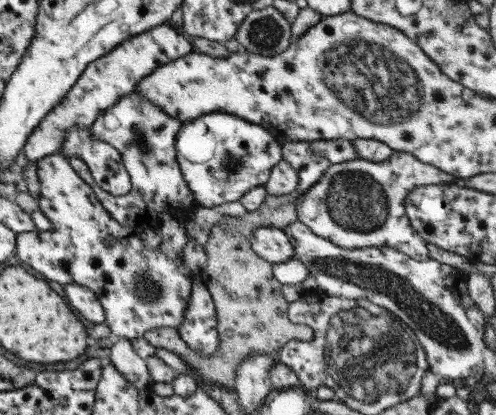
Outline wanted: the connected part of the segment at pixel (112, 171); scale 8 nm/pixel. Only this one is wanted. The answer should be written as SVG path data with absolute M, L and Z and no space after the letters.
M74 126L69 130L66 131L60 153L65 157L80 156L102 190L114 196L126 194L131 189L131 178L122 162L120 151L108 142L94 139L92 127Z

